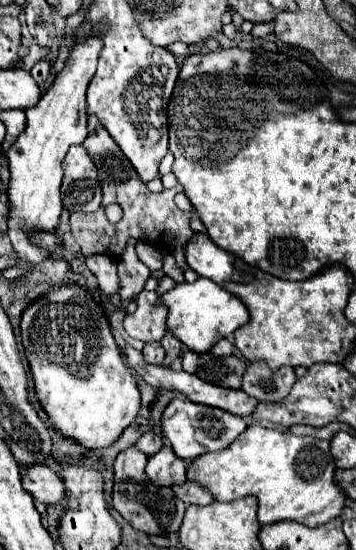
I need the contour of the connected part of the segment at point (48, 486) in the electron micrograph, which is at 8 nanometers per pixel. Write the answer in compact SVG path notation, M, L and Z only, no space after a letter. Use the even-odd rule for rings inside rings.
M46 464L24 466L20 468L20 474L22 474L22 484L26 492L34 500L40 500L44 504L56 504L66 494L62 480Z

